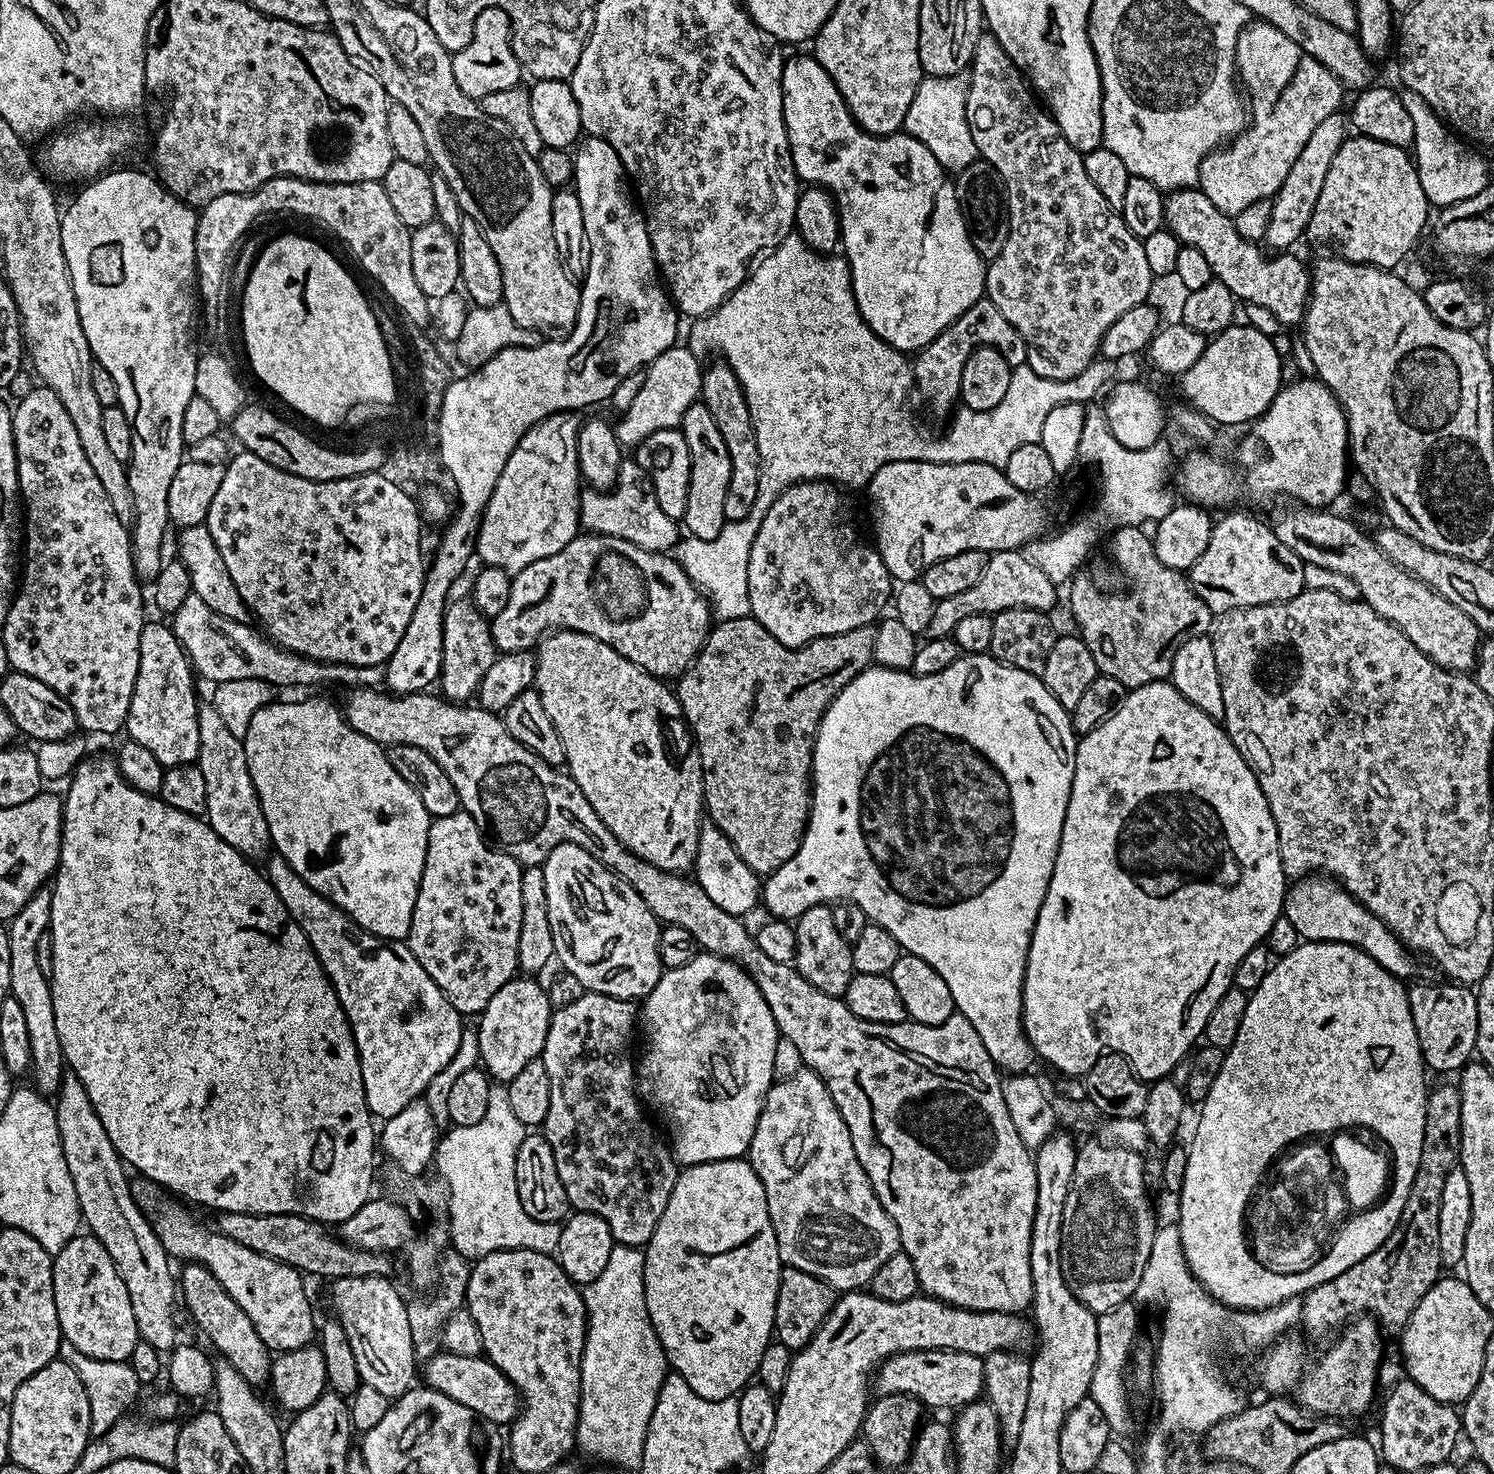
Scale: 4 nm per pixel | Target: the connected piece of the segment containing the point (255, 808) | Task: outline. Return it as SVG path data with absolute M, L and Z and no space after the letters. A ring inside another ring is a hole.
M210 702L201 703L196 713L200 743L198 763L203 776L206 777L207 822L214 830L214 834L218 834L222 842L230 842L230 846L241 852L244 859L253 862L260 862L260 859L263 861L269 855L272 839L266 826L266 818L262 814L260 799L254 790L254 782L250 778L250 766L243 739L235 736L226 727L226 721Z

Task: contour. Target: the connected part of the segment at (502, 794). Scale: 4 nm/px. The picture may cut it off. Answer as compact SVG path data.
M353 687L347 693L349 696L345 698L344 704L342 703L342 711L348 720L348 725L354 730L358 730L358 734L373 740L375 744L381 746L409 744L410 746L418 746L418 750L426 750L426 754L430 754L430 758L434 758L434 762L438 762L438 766L442 766L442 770L446 770L450 782L454 782L454 790L458 790L461 809L469 812L474 818L474 822L478 822L480 829L487 833L503 851L509 852L521 866L543 865L550 850L554 850L554 846L559 844L582 846L582 850L586 850L594 858L598 858L598 862L605 864L611 872L621 876L631 888L638 890L642 902L646 902L646 906L650 906L650 910L661 925L682 926L682 930L690 930L690 934L694 934L697 945L707 955L736 961L743 968L744 975L762 994L762 998L766 998L766 1006L770 1006L770 1014L774 1014L777 1033L783 1039L794 1042L794 1046L798 1046L798 1054L802 1054L804 1059L803 1067L815 1072L827 1084L830 1098L834 1098L834 1106L838 1106L838 1110L850 1130L850 1142L854 1142L854 1154L858 1154L858 1162L862 1162L862 1170L866 1170L878 1202L882 1202L886 1214L890 1214L890 1218L898 1230L902 1251L910 1258L910 1262L914 1262L914 1271L918 1273L920 1292L933 1296L935 1300L941 1300L944 1304L953 1304L956 1308L965 1308L971 1312L1023 1313L1031 1305L1034 1294L1034 1282L1030 1274L1030 1238L1034 1226L1034 1210L1038 1202L1036 1162L1033 1153L1022 1142L1022 1138L1018 1138L1018 1130L1014 1130L1014 1121L1010 1118L1010 1110L1006 1110L1006 1101L1002 1099L1002 1086L1000 1085L1001 1073L990 1058L990 1054L986 1054L986 1046L982 1046L982 1038L978 1038L978 1030L974 1030L974 1026L970 1026L967 1018L953 1014L950 1018L946 1018L946 1022L942 1022L938 1026L926 1026L915 1022L902 1024L866 1022L866 1018L858 1018L858 1014L850 1014L850 1010L845 1006L841 997L822 994L822 990L818 990L818 986L810 986L810 982L806 982L806 978L802 978L800 971L792 964L774 962L772 959L766 958L766 954L762 954L762 950L758 950L755 935L750 931L750 928L748 932L747 926L744 925L745 921L741 917L726 914L726 910L718 907L706 895L706 890L702 890L702 886L696 883L695 879L679 872L663 872L658 866L638 858L629 848L622 846L622 842L618 842L618 838L614 838L614 834L610 834L610 830L606 830L606 822L602 822L602 818L598 818L598 814L594 814L594 806L590 806L590 802L586 802L586 794L582 794L578 782L574 782L567 771L561 770L557 765L547 764L538 754L534 754L529 748L522 746L522 742L518 742L508 733L508 727L504 725L503 719L497 713L488 712L479 706L468 708L472 706L446 700L440 694L431 696L428 693L431 691L428 690L420 691L424 692L412 692L409 696L387 696L384 690L379 687Z

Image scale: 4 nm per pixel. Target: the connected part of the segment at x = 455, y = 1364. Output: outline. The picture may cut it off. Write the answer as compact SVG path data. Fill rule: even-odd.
M440 1350L437 1356L429 1358L425 1368L423 1365L422 1380L427 1387L438 1390L438 1394L446 1394L446 1398L462 1402L466 1410L474 1410L474 1414L481 1421L489 1420L492 1424L508 1426L520 1414L520 1393L510 1382L510 1378L506 1378L506 1374L502 1374L502 1370L498 1370L498 1366L494 1366L483 1355L466 1358L463 1354Z

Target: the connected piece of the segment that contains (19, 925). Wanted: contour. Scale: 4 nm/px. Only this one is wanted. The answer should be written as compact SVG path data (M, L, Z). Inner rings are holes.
M40 888L12 920L7 921L10 938L10 995L22 1006L26 1030L30 1037L31 1083L41 1096L55 1097L60 1090L66 1065L62 1042L58 1042L58 1026L54 1022L54 998L49 973L40 965L40 939L45 939L52 922L52 890Z

